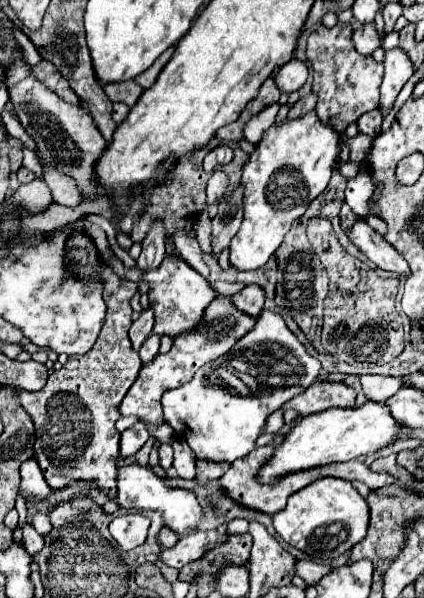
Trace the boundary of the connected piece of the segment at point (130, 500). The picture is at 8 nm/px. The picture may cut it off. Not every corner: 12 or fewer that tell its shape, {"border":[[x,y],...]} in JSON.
{"border":[[151,468],[117,470],[117,504],[163,512],[173,532],[197,528],[193,492],[167,488]]}

